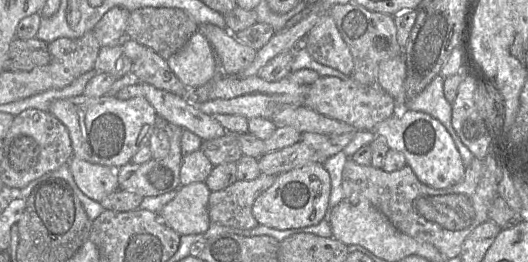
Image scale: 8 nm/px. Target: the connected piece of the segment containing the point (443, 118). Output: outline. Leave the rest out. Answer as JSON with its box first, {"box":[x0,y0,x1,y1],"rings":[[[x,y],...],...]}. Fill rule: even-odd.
{"box":[405,75,474,168],"rings":[[[437,75],[420,94],[407,102],[405,109],[426,113],[440,121],[451,135],[466,168],[474,156],[462,143],[452,126],[452,104],[446,100],[443,86],[444,78]]]}

